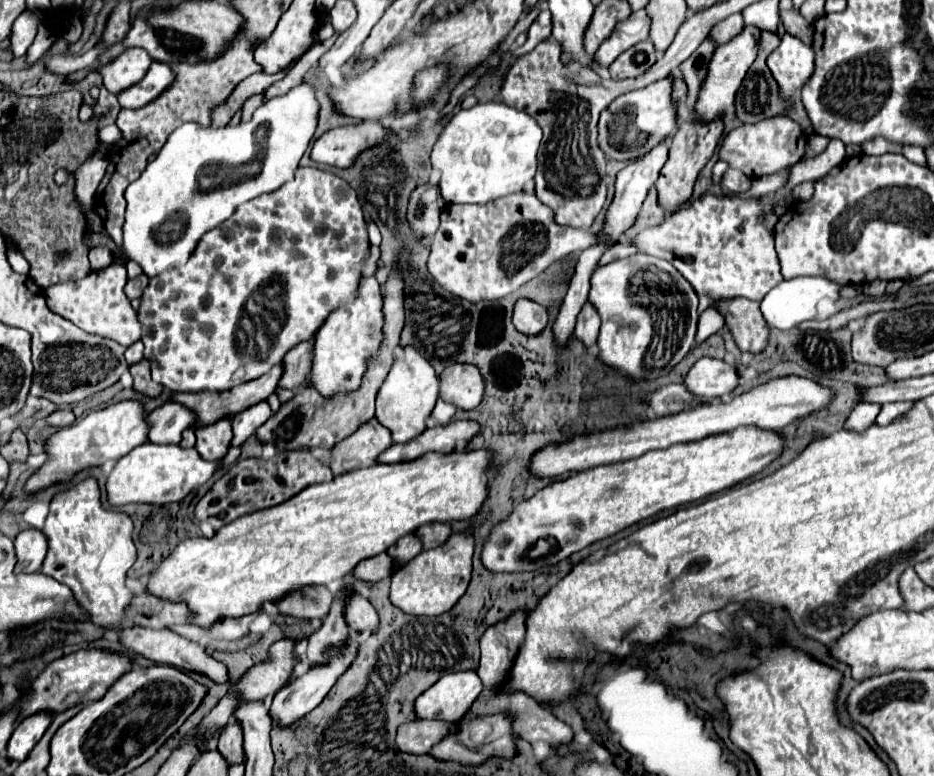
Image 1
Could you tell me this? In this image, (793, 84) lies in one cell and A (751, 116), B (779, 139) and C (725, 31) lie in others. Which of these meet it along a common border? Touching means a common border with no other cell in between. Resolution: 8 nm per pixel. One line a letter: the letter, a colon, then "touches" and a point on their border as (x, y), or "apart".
A: touches (774, 77)
B: apart
C: apart

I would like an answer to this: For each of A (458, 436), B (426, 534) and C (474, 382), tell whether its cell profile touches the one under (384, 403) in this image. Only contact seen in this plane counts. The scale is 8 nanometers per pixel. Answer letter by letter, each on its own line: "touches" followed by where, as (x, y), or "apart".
A: touches (412, 439)
B: apart
C: touches (439, 386)

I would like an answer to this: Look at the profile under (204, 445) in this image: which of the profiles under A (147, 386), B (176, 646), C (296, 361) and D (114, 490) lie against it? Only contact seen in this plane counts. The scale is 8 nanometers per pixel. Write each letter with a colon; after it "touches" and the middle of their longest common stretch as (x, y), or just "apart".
A: apart
B: apart
C: apart
D: touches (204, 457)

